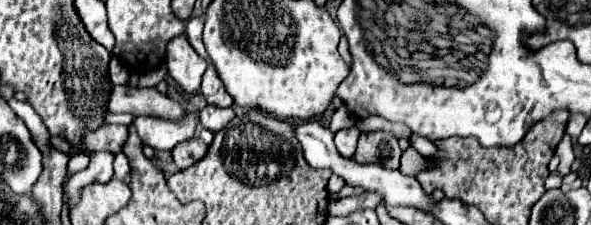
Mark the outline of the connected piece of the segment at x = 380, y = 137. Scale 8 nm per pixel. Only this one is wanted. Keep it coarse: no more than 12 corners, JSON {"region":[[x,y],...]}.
{"region":[[363,132],[353,158],[397,170],[401,148],[391,132]]}

